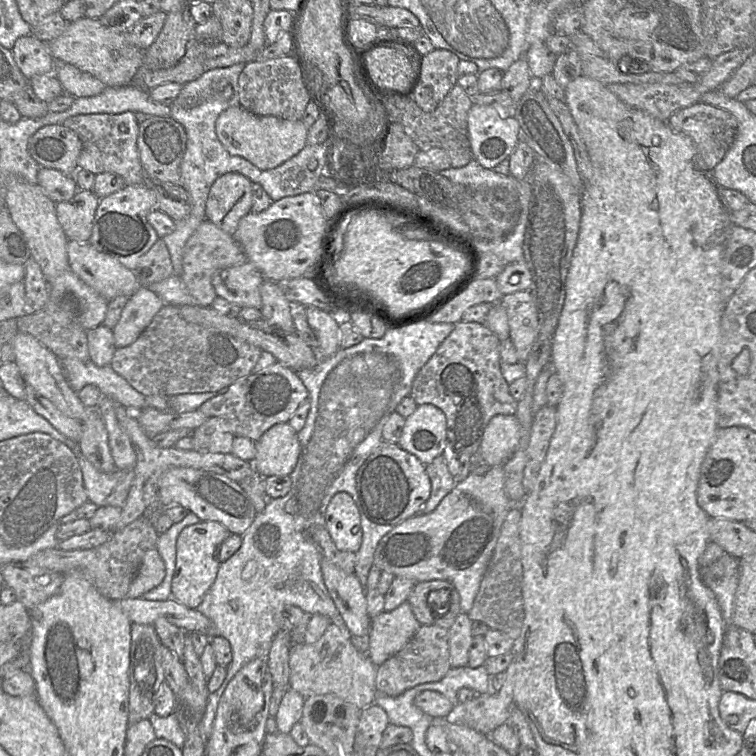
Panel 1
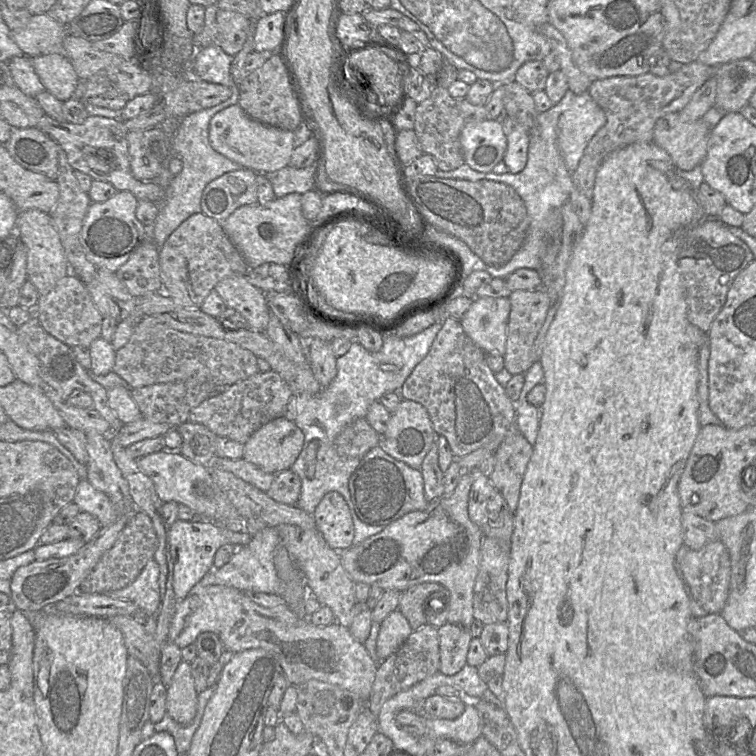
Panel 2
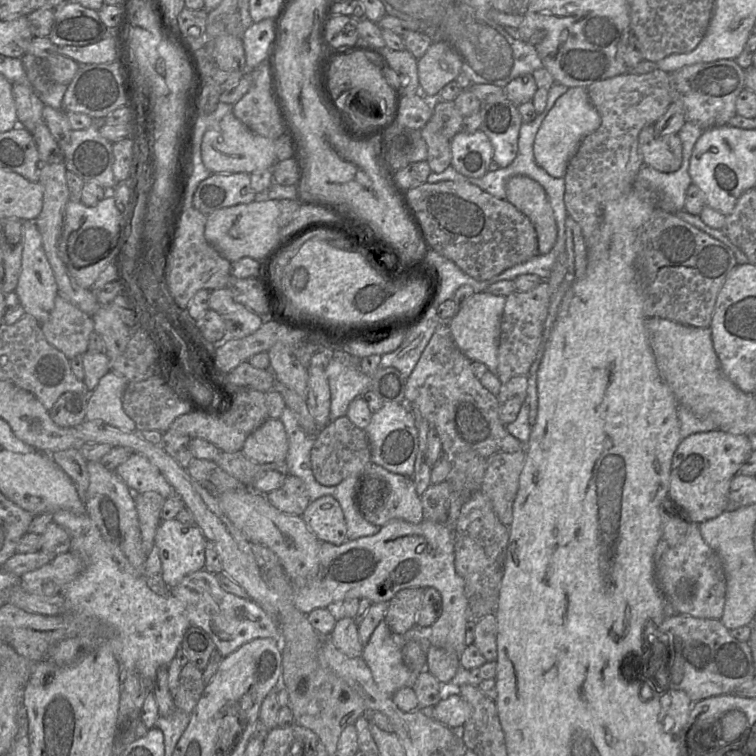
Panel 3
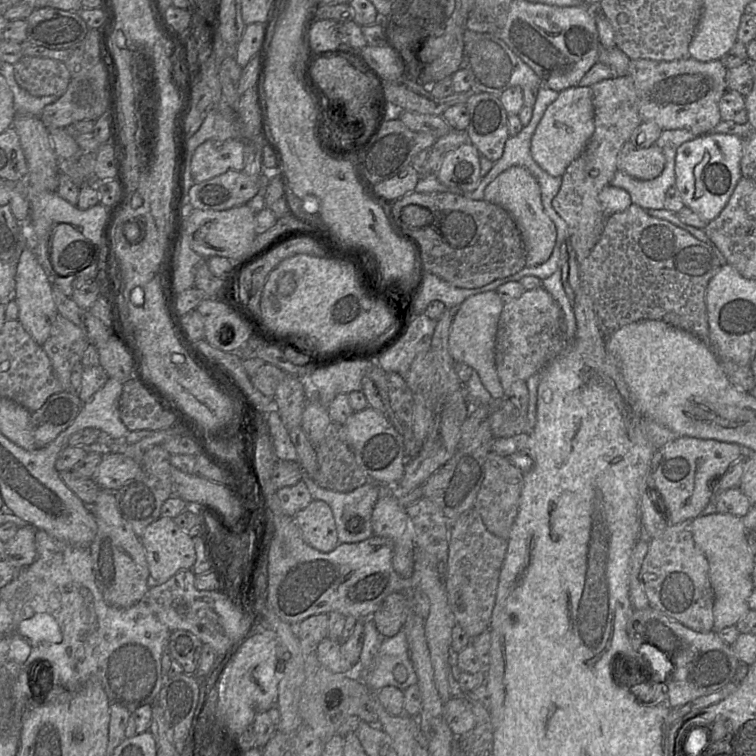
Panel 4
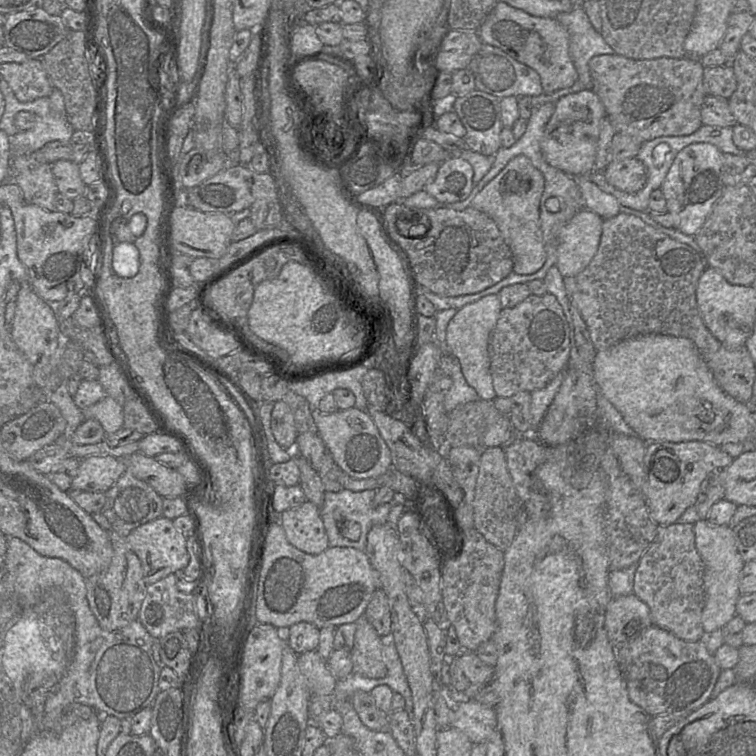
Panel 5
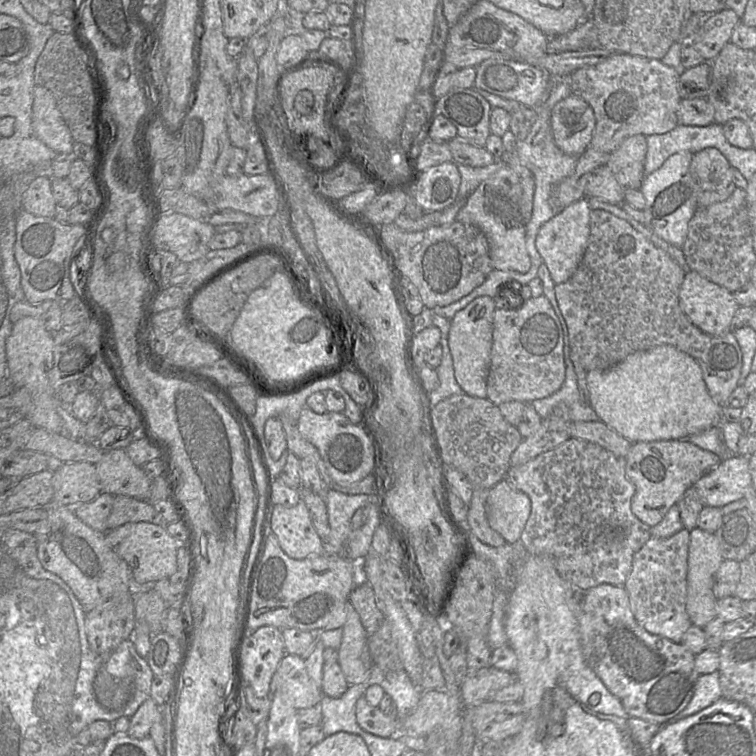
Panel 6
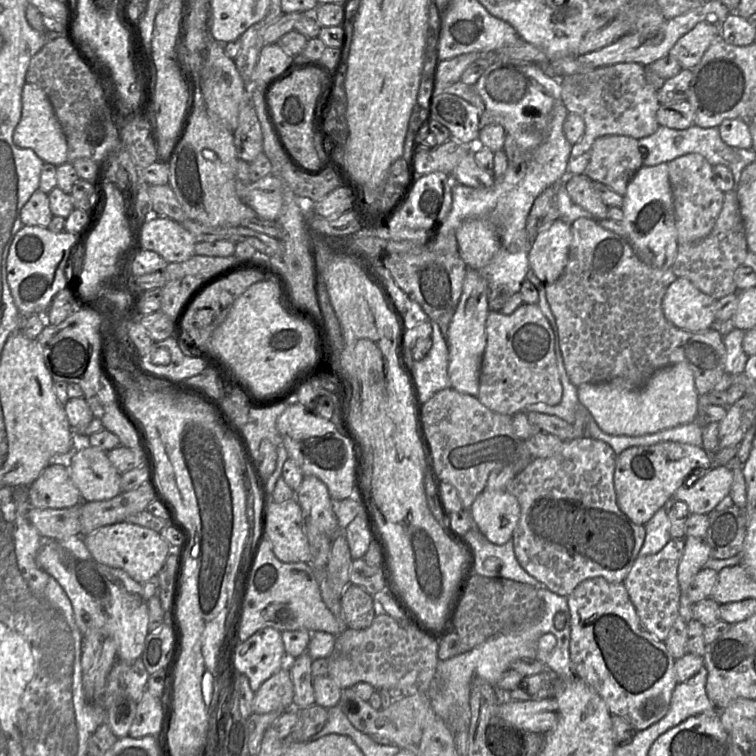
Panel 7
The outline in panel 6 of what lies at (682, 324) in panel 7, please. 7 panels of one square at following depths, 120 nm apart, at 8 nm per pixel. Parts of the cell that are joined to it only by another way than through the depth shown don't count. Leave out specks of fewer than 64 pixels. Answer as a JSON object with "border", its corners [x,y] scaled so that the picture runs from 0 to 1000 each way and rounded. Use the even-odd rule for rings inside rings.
{"border":[[[909,358],[898,385],[898,401],[910,422],[929,439],[952,446],[968,440],[967,425],[979,407],[970,389],[921,358]]]}

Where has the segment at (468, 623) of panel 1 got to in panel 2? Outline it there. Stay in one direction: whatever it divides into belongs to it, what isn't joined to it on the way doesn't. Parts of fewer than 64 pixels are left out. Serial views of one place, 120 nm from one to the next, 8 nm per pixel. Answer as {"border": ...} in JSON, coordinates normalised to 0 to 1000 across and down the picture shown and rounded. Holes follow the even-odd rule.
{"border":[[[590,824],[578,831],[581,840],[582,890],[601,893],[618,878],[624,847],[622,831]]]}

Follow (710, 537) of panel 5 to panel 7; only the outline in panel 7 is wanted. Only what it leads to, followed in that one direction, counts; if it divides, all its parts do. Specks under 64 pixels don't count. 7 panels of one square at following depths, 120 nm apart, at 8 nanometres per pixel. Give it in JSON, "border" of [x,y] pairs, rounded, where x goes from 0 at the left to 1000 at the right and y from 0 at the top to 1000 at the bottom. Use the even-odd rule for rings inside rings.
{"border":[[[906,710],[903,735],[897,750],[897,767],[899,776],[898,811],[909,824],[917,820],[915,802],[910,782],[918,763],[931,751],[939,739],[939,725],[930,712]]]}

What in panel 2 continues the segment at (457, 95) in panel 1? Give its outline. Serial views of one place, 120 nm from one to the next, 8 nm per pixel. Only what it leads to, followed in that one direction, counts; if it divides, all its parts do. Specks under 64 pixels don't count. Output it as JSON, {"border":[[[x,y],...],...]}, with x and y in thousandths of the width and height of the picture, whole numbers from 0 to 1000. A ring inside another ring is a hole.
{"border":[[[574,111],[566,131],[552,138],[546,173],[561,202],[569,204],[585,226],[597,226],[615,213],[608,190],[608,176],[615,159],[606,144],[606,132],[595,127],[593,118]]]}

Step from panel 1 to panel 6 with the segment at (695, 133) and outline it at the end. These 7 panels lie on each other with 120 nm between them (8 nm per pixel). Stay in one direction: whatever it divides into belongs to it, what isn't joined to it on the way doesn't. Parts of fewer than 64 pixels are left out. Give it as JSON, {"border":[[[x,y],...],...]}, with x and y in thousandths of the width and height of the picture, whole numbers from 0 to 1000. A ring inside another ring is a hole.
{"border":[[[803,218],[784,226],[772,251],[772,262],[791,262],[798,267],[821,271],[827,251],[813,237]]]}

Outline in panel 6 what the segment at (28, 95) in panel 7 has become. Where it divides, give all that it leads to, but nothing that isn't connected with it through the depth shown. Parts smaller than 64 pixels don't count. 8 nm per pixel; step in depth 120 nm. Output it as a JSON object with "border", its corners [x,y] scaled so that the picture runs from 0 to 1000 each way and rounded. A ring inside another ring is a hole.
{"border":[[[46,112],[42,138],[46,180],[74,204],[97,201],[97,184],[66,119]]]}

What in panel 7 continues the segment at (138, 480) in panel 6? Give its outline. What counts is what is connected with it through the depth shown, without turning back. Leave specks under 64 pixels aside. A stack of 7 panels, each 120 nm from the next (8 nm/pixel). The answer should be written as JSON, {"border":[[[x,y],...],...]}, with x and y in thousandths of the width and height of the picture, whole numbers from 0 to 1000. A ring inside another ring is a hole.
{"border":[[[107,587],[90,622],[110,663],[143,661],[160,652],[160,627],[148,615],[139,597]]]}

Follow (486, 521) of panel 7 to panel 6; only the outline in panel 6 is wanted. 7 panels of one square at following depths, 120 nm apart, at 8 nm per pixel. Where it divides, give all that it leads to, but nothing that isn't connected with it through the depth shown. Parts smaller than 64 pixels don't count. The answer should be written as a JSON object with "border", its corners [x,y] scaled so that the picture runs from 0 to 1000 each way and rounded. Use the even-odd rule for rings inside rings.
{"border":[[[664,635],[647,647],[643,675],[647,694],[667,712],[669,720],[688,716],[702,677],[702,664],[696,653],[680,647],[668,635]]]}

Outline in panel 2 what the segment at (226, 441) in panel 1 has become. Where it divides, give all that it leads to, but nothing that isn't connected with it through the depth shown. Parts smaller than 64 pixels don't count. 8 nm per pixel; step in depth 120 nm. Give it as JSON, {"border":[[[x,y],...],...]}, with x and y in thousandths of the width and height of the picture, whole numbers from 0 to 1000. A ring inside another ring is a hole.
{"border":[[[250,557],[235,562],[231,567],[241,578],[235,599],[258,612],[278,616],[286,601],[288,577],[269,561]]]}

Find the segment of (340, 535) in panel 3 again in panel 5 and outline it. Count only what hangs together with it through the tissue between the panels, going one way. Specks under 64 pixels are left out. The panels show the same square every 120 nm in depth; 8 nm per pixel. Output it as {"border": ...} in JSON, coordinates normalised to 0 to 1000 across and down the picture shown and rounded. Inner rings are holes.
{"border":[[[410,663],[366,681],[380,714],[394,728],[421,734],[435,725],[425,673]]]}

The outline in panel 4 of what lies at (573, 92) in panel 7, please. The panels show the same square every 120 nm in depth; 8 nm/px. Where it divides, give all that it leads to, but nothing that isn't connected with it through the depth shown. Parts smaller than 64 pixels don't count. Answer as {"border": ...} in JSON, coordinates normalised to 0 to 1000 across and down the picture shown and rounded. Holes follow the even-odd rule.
{"border":[[[909,75],[890,81],[833,79],[829,99],[839,108],[851,161],[865,161],[877,173],[903,171],[926,180],[954,161],[951,134],[962,120],[960,95],[952,79],[926,82]]]}

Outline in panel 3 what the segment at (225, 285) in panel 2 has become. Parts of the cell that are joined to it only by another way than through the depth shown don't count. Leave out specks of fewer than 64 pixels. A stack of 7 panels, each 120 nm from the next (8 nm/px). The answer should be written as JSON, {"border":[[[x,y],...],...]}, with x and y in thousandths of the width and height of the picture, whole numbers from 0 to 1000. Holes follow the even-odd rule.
{"border":[[[300,380],[279,384],[275,403],[276,409],[287,413],[298,426],[295,451],[329,444],[351,425],[343,415],[312,399]]]}

